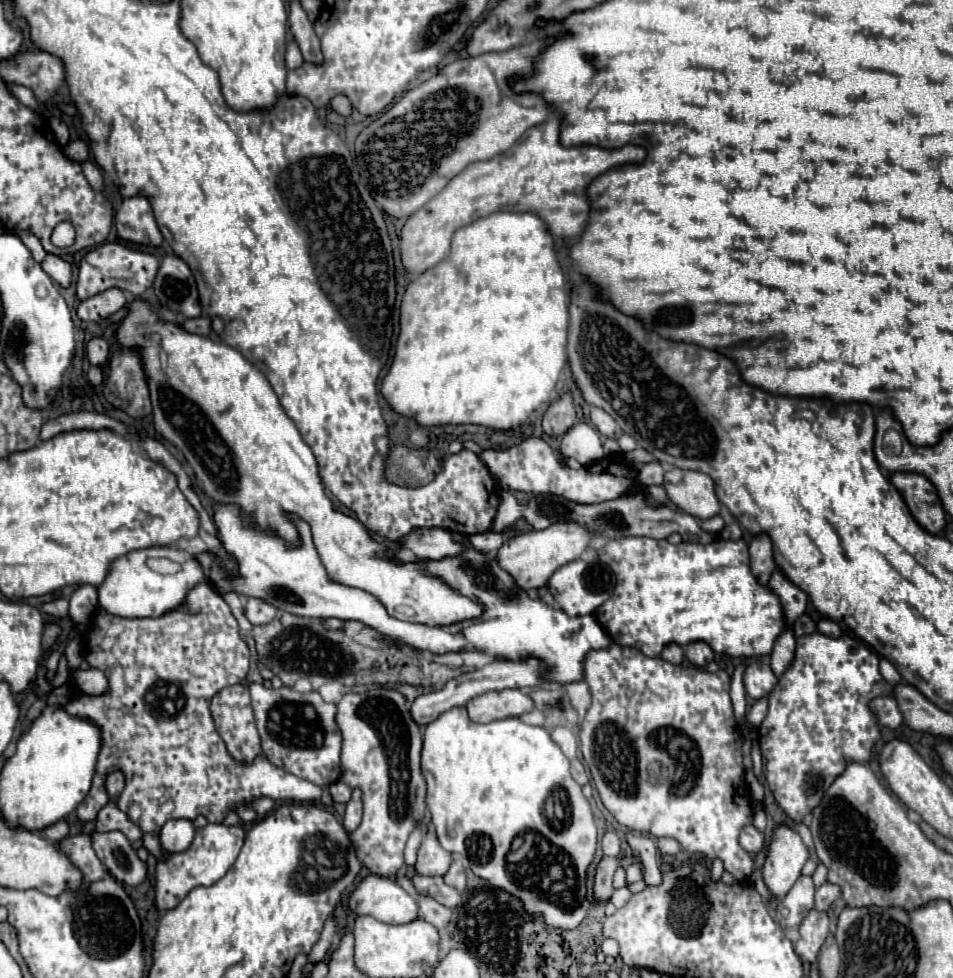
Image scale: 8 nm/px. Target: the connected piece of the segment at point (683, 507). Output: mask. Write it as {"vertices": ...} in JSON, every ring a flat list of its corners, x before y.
{"vertices":[[669,468,665,474,663,488,669,500,685,514,695,518,713,518,721,510,721,502,715,492,715,482,711,476,695,470]]}

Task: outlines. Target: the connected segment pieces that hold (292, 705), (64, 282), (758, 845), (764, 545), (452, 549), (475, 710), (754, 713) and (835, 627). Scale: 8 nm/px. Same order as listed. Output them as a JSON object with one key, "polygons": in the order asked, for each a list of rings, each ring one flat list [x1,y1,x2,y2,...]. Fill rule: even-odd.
{"polygons":[[[249,684,249,692,261,736,261,748,271,764,279,768,285,764,287,772,317,786,329,786,339,780,341,732,335,724,335,704,325,702,315,690,297,692,291,686,275,690,265,688,263,684]],[[47,254,45,260,41,262,41,268,49,274,49,278,59,286,59,288,69,288,73,280,73,266,57,256,57,254]],[[755,826,743,828,739,842,741,842,741,846,743,846,749,854,757,854,757,852,761,852,761,850,767,848,767,838,765,838,765,834,759,832]],[[759,534,749,544,749,556,751,556,751,570,757,576,761,584,767,584,771,578,771,572,775,570,773,560,773,542,767,534]],[[413,530,401,538,401,546,411,550,419,560,455,558,467,548,463,542,453,540,449,530]],[[499,690,479,694,467,702,467,714,471,722,493,722,503,718,521,716,533,710,533,700,521,690]],[[763,696,763,698,759,698,759,700,751,706,751,710,747,712,747,722,749,722,751,726,759,726,759,724,763,722,765,714,767,714,767,698]],[[821,618,817,623,817,630,821,634,829,634,829,638,841,638,841,634,843,634,841,626,829,618]]]}

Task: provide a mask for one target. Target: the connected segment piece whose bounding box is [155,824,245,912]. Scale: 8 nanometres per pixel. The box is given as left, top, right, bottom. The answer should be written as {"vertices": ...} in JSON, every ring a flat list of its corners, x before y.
{"vertices":[[207,824,205,828,195,830,195,838,185,852,169,854,161,858,155,866,155,904,161,912,175,908,193,888,197,886,211,886,225,872,233,866,243,848,245,832,239,826,225,826,225,824]]}

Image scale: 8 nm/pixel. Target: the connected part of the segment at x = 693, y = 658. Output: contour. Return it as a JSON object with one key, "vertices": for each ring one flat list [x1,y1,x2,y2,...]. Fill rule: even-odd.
{"vertices":[[691,642,691,644,683,646,683,652,685,652,685,658,693,666,707,666,713,660,713,650,705,642]]}

